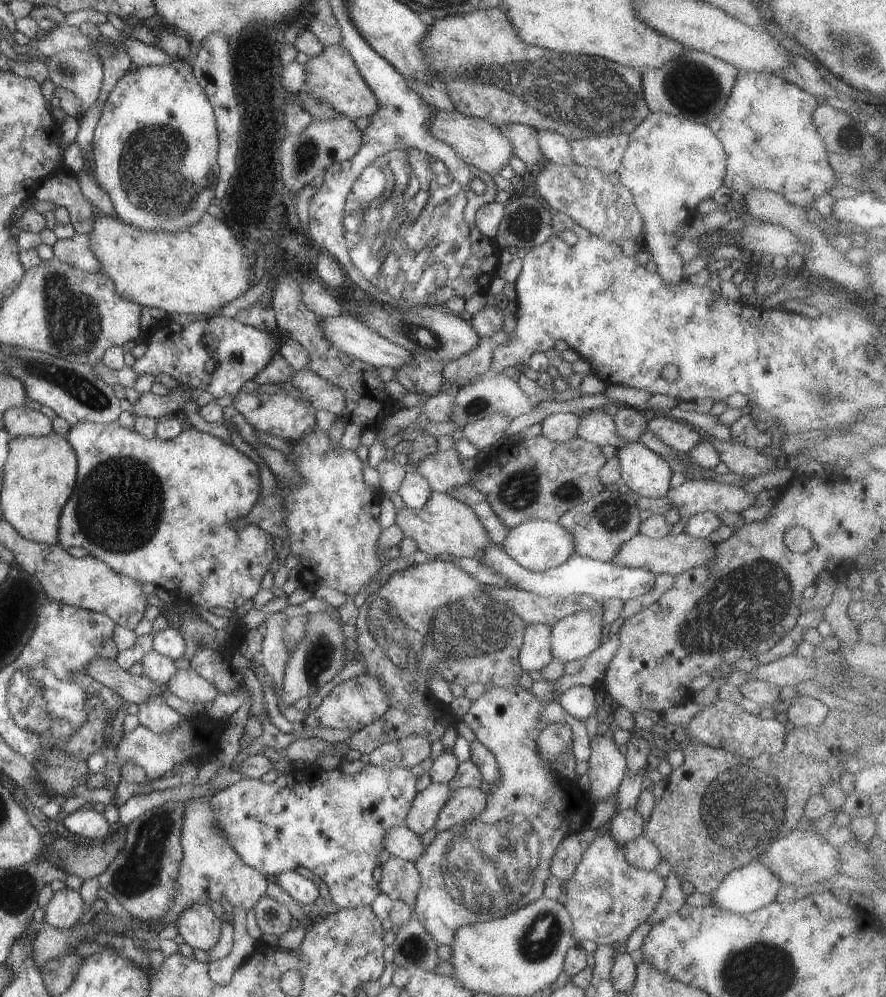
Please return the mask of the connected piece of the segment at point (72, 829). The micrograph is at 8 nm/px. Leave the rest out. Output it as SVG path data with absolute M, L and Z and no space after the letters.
M98 808L74 810L62 818L61 824L71 834L78 834L91 842L101 842L109 834L109 823L103 818Z

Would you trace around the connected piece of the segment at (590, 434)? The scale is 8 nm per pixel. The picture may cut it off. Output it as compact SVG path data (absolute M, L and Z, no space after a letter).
M591 409L582 412L578 417L576 435L588 443L601 448L602 446L619 447L627 442L617 436L612 416L602 409Z

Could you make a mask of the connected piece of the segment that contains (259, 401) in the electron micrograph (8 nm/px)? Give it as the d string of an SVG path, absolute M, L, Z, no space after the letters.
M239 391L233 396L232 405L253 429L284 438L289 444L306 435L306 430L315 425L316 410L308 401L295 399L284 391L272 395L256 392L245 394Z

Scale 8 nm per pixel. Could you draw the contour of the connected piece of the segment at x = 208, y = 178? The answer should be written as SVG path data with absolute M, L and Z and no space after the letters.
M176 58L175 61L171 61L168 64L136 67L135 70L127 71L123 76L119 77L115 86L109 91L94 126L92 149L89 152L89 165L91 174L95 177L98 185L110 198L119 220L144 231L174 233L191 226L191 224L195 224L199 217L206 212L207 206L209 206L209 202L214 196L214 188L217 184L217 153L218 134L213 109L200 84L196 81L192 68L185 61Z

